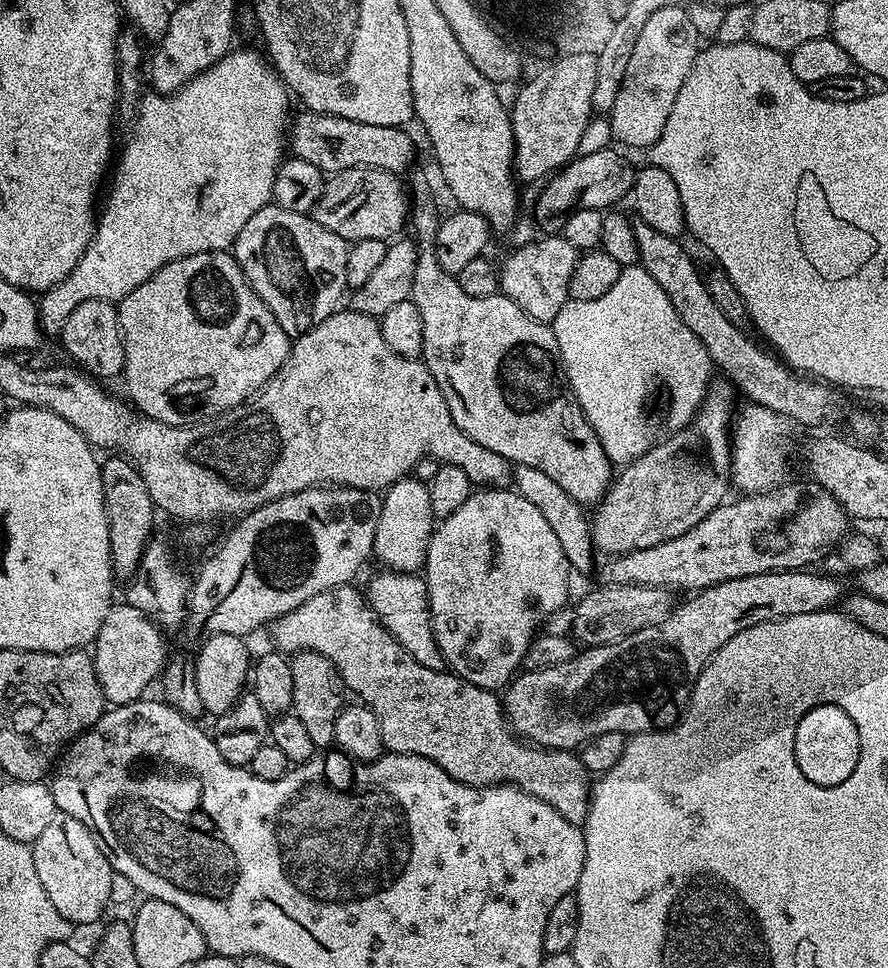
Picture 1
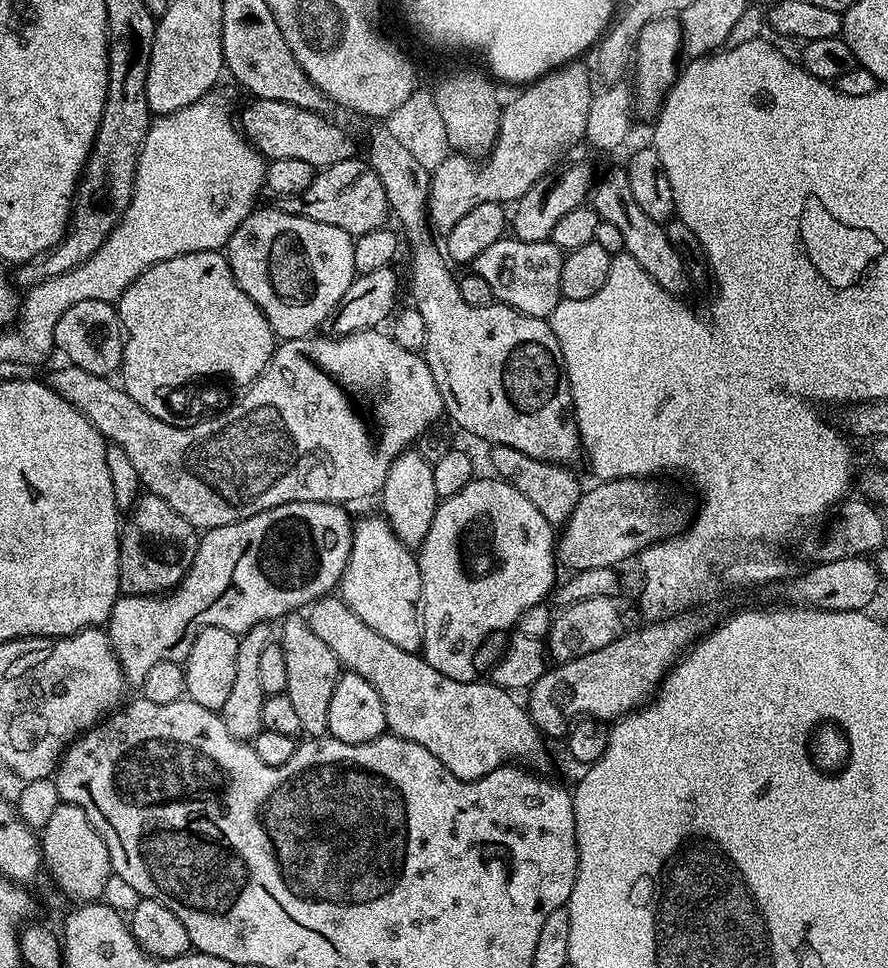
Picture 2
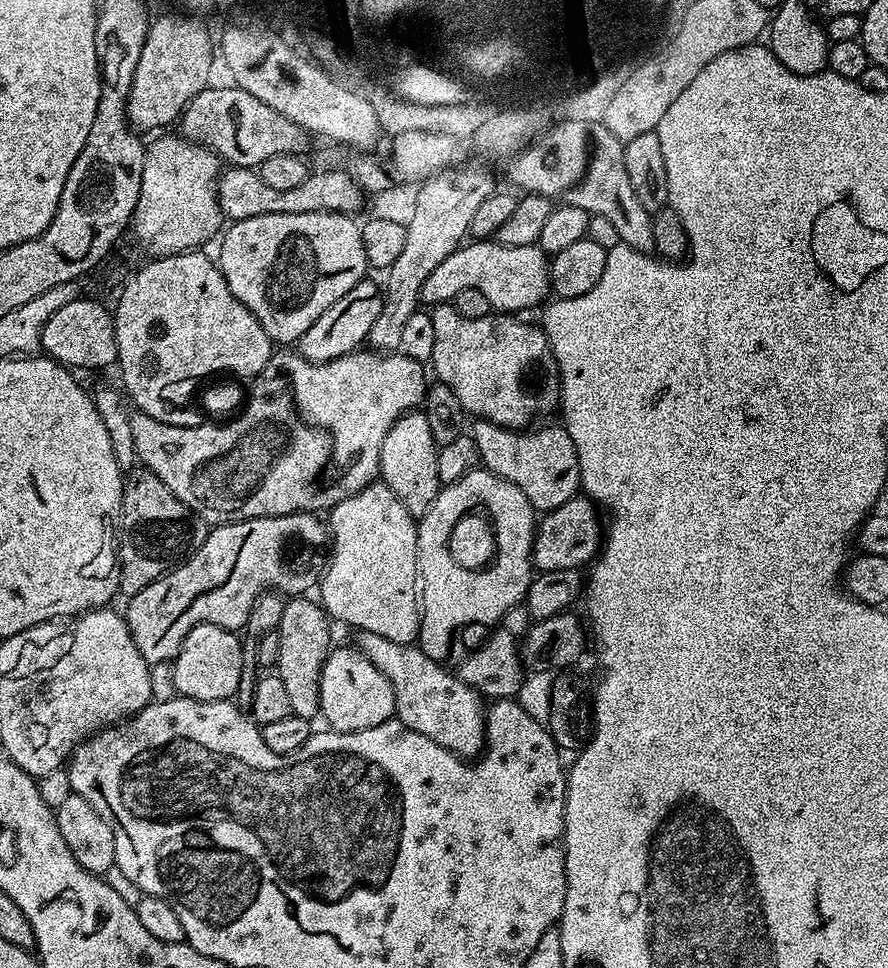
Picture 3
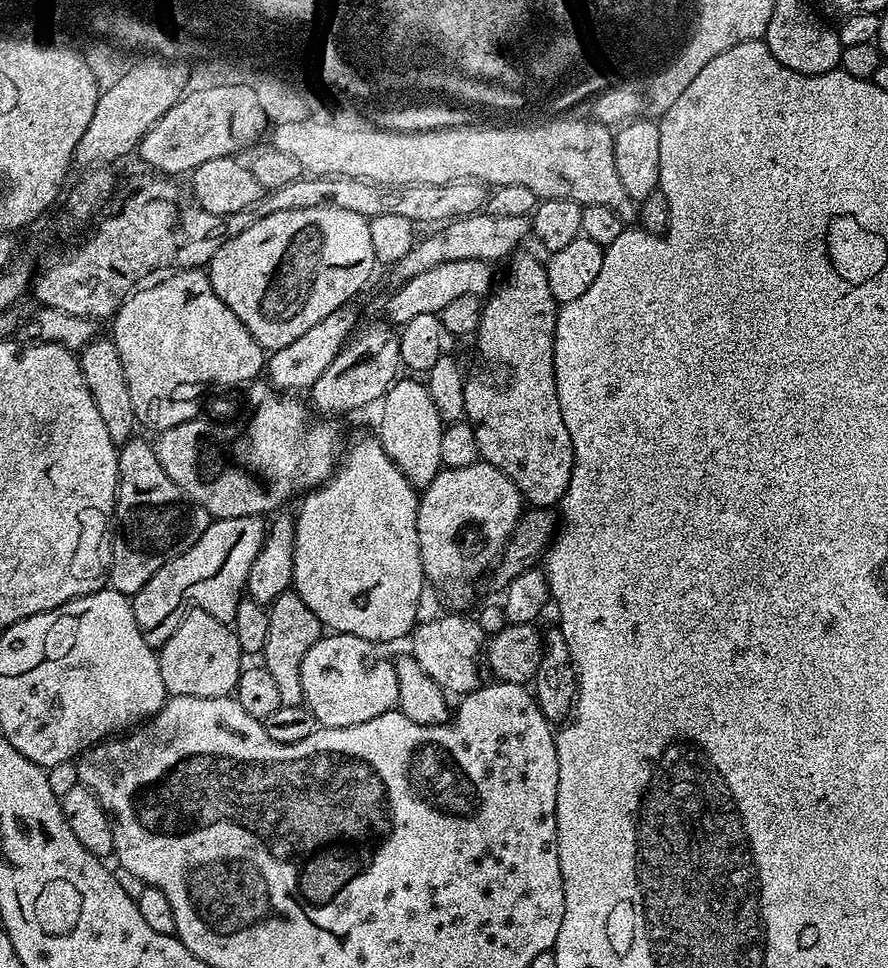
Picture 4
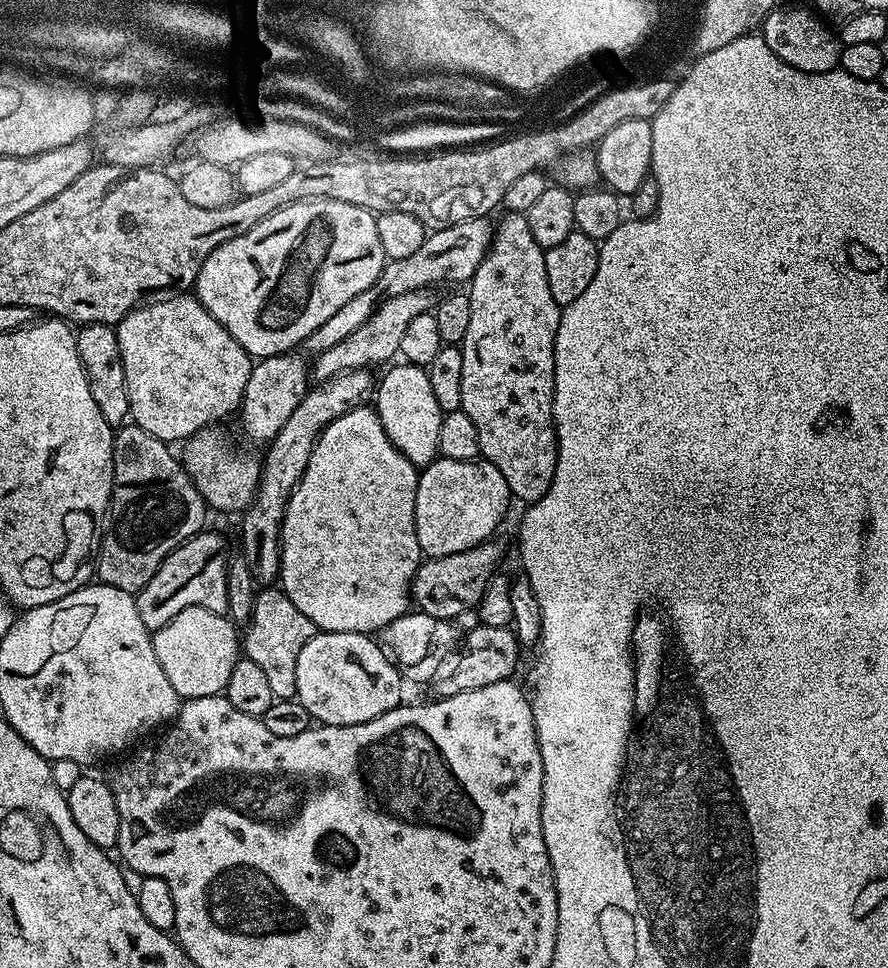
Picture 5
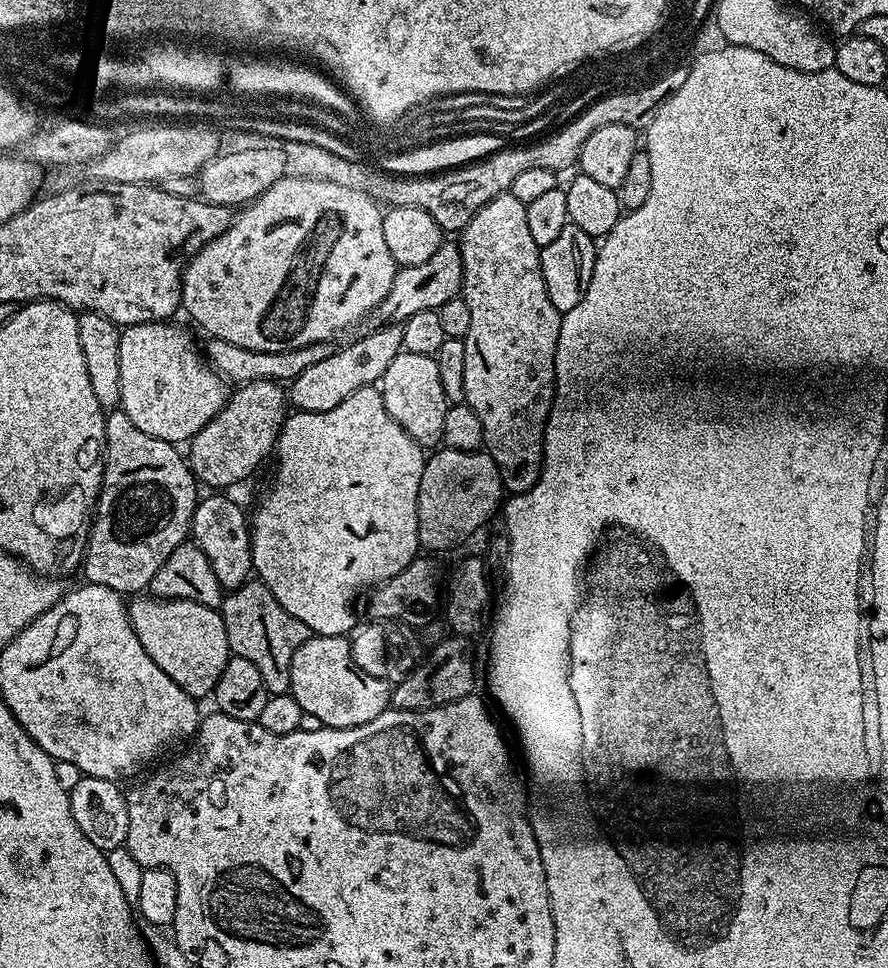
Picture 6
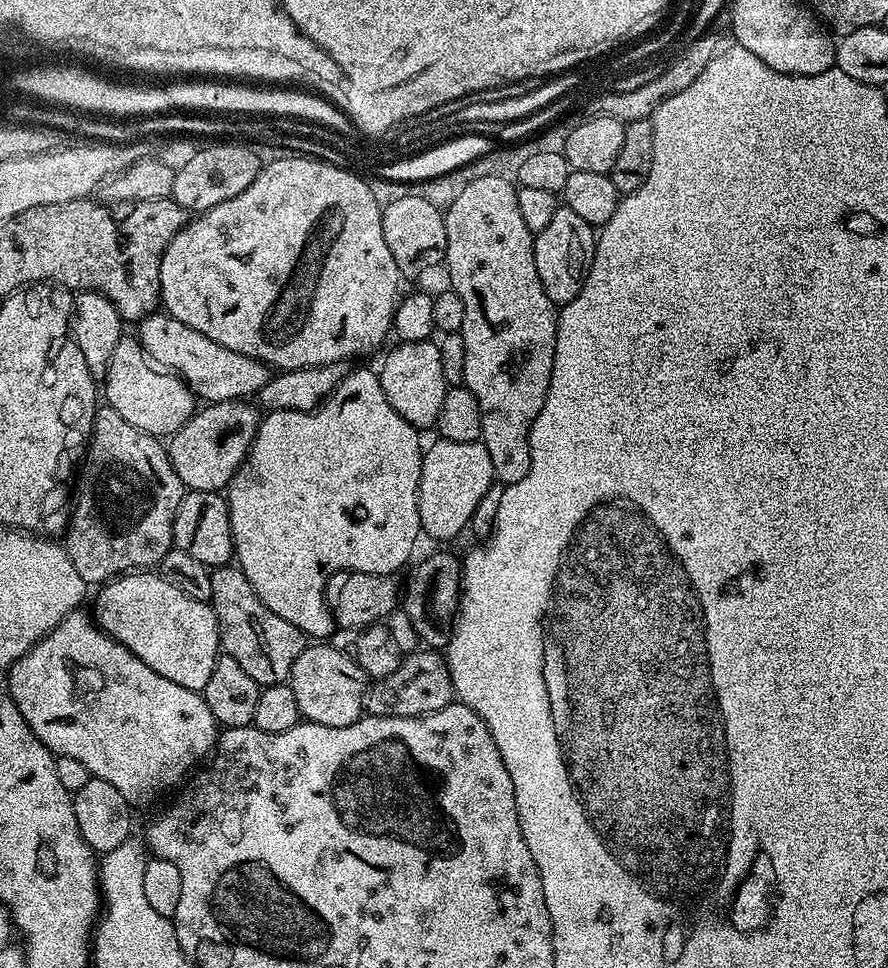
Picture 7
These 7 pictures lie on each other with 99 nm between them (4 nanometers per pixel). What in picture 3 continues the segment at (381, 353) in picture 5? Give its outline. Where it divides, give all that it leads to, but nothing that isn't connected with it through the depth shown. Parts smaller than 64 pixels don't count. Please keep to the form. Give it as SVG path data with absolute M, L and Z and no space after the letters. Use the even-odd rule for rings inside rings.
M492 238L473 239L461 244L450 258L445 258L437 268L430 270L430 278L426 278L422 285L420 299L425 305L435 306L451 302L461 290L477 288L486 294L497 313L524 314L527 308L543 305L549 299L551 286L550 256L540 249L539 243L510 246Z

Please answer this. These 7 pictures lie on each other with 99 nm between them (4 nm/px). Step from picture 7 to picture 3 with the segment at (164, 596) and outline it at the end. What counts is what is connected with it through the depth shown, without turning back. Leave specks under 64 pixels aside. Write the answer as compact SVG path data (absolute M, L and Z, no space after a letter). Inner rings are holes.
M199 624L186 634L176 659L171 661L175 691L191 700L232 700L242 678L246 659L244 648L235 631L217 624Z

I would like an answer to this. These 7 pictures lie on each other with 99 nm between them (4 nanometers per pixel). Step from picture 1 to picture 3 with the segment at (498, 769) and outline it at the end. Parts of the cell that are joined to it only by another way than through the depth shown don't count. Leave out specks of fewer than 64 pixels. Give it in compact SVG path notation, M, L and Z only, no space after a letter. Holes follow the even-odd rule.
M357 631L355 647L370 658L396 691L395 719L403 722L405 728L418 734L426 734L430 742L438 742L461 758L476 758L486 747L486 719L480 693L461 680L455 671L447 672L445 665L431 658L418 646L405 646L382 638L382 634Z

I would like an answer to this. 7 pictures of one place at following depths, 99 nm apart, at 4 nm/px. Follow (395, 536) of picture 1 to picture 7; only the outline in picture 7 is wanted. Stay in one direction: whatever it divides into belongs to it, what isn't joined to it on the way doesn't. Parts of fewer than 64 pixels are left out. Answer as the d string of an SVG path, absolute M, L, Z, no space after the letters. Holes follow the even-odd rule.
M427 339L418 342L400 342L395 346L397 348L385 358L384 365L378 368L382 390L390 406L394 406L394 410L398 410L398 414L402 414L406 422L410 422L418 430L431 429L438 418L438 410L442 410L442 398L450 387L442 374L439 343Z

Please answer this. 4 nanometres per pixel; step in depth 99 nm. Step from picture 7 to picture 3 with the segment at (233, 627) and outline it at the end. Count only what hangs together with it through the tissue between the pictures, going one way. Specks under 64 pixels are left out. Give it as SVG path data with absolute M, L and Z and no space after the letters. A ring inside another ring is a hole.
M307 595L289 599L282 610L282 622L279 626L280 637L278 638L278 658L274 669L275 675L282 678L286 685L286 695L290 698L290 710L293 716L315 721L320 716L320 675L322 666L326 662L328 653L333 647L332 628L330 617L323 607L315 599Z

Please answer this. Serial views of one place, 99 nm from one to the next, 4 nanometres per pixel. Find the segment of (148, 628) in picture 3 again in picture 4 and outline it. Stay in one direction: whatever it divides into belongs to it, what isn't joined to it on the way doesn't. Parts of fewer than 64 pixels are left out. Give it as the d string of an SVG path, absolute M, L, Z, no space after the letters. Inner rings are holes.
M259 516L213 519L202 538L194 542L194 546L166 561L158 570L158 574L154 574L154 578L150 578L150 582L146 582L146 586L142 586L142 590L138 590L136 595L131 597L134 618L142 630L142 638L146 638L149 646L159 650L170 638L170 634L174 634L185 614L194 608L209 612L214 618L225 622L235 621L238 602L245 591L250 566L254 566L254 558L264 544L265 531L265 521Z

